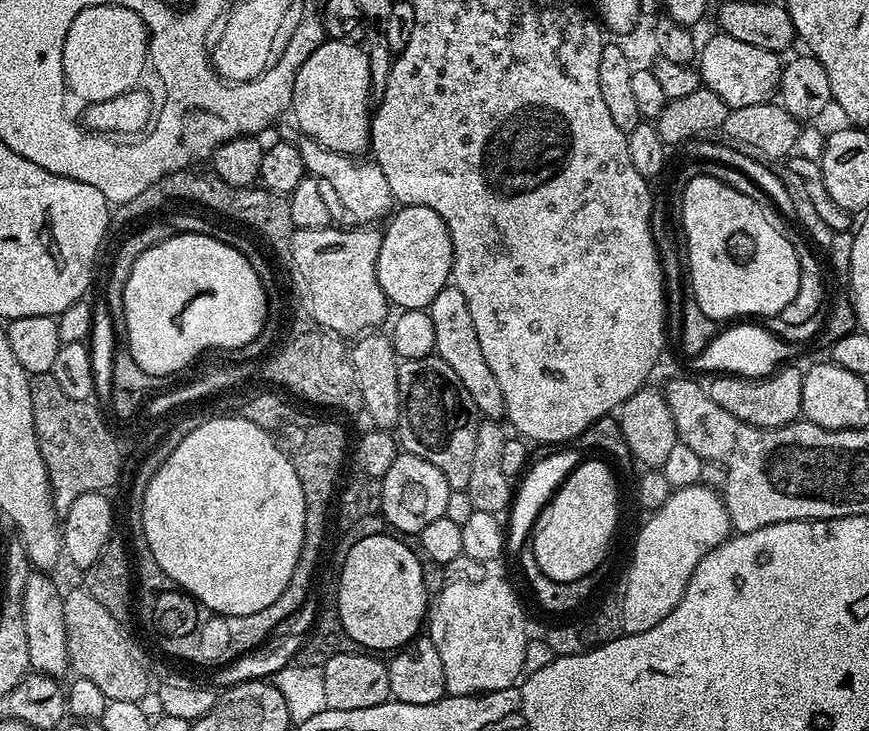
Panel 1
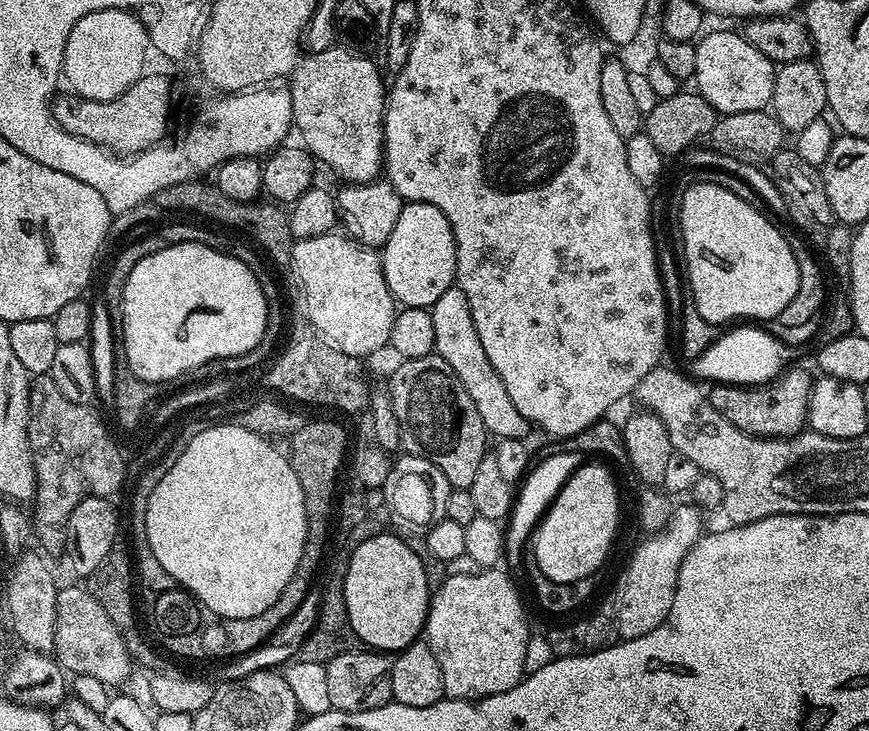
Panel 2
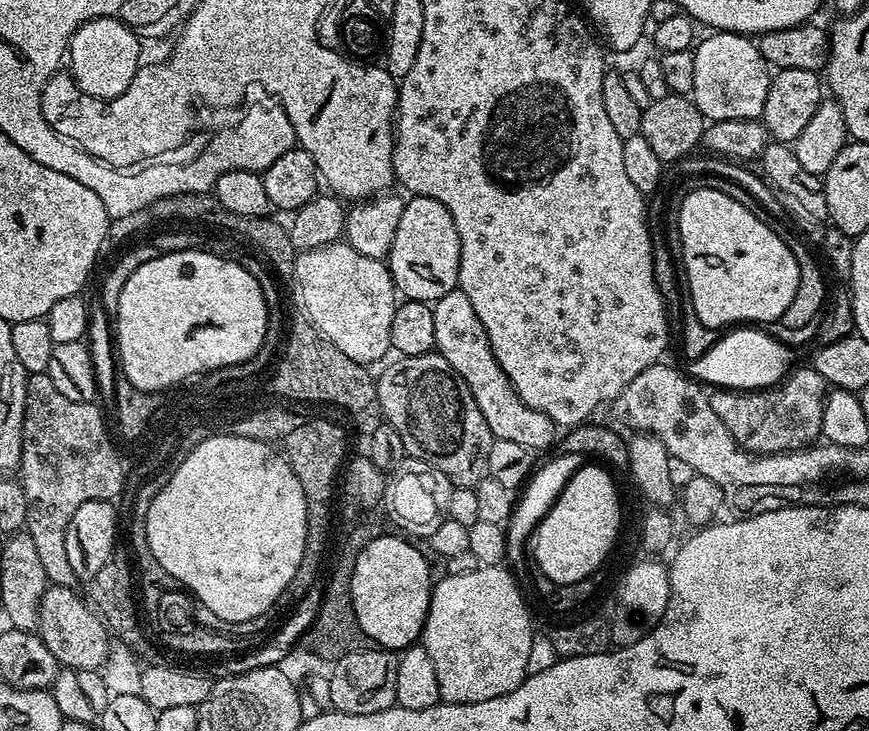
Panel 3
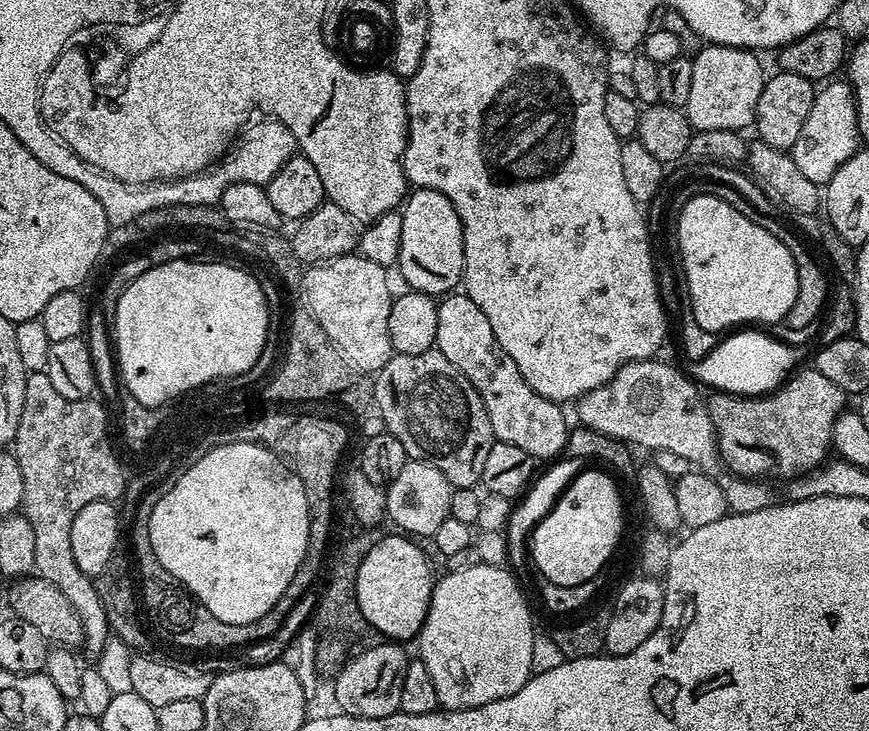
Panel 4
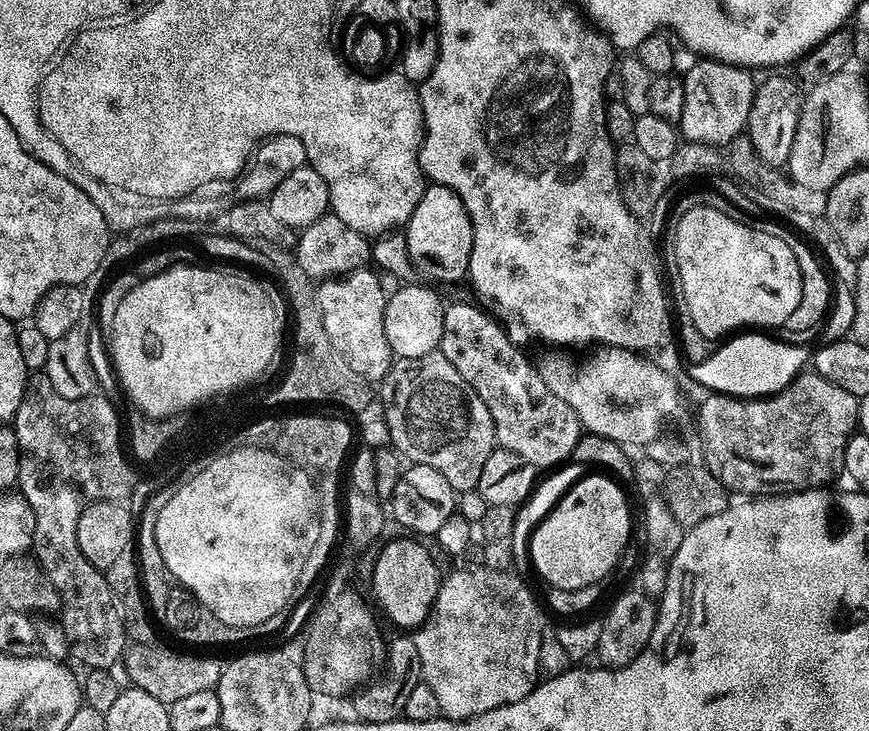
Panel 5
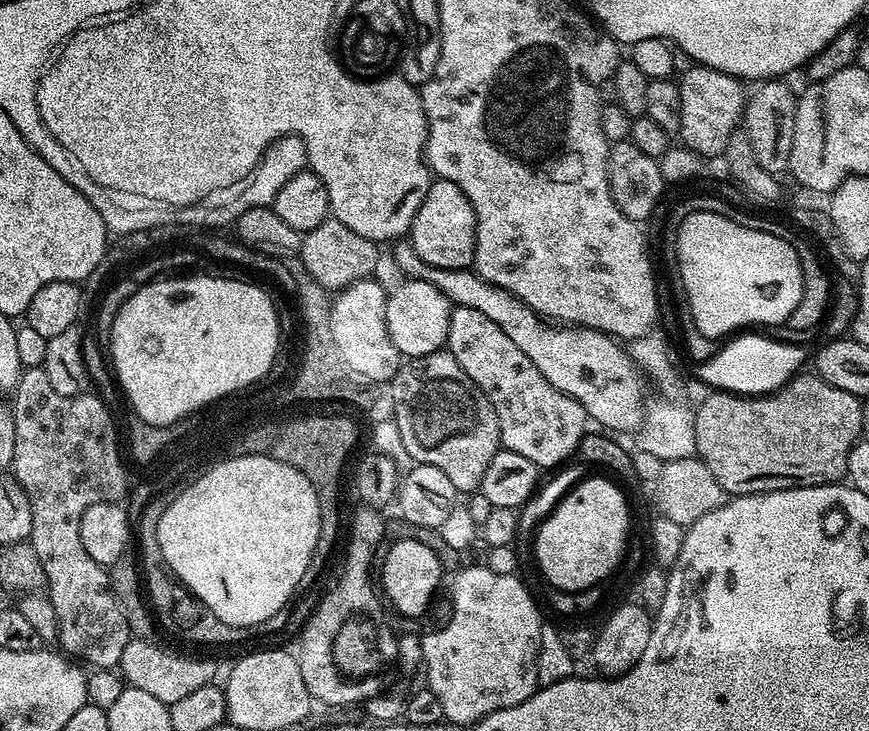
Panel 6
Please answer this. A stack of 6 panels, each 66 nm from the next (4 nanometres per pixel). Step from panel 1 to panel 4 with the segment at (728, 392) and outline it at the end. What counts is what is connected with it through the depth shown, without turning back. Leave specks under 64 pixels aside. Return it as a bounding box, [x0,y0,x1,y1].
[706,366,845,478]

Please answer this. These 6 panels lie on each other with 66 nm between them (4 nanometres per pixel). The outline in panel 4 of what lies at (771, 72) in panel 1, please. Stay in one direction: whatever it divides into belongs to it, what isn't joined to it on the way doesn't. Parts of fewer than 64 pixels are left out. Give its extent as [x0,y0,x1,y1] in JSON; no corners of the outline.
[683,44,766,132]

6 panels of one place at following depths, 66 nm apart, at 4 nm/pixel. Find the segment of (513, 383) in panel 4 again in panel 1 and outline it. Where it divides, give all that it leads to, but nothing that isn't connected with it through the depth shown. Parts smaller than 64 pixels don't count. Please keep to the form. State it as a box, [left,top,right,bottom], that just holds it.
[427,286,504,420]

